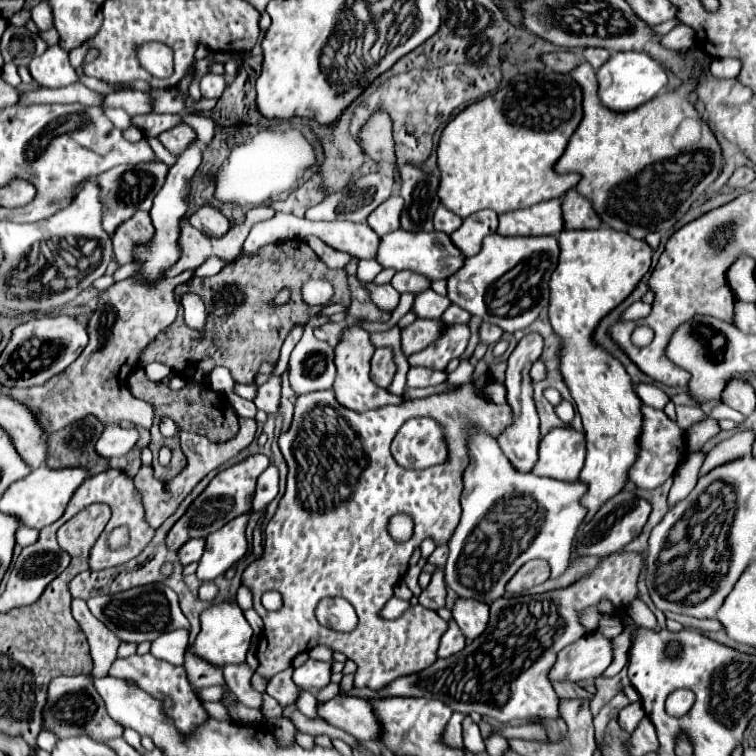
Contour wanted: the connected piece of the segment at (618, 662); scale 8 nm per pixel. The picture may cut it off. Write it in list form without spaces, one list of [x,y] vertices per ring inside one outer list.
[[[625,627],[615,639],[613,639],[613,653],[615,653],[615,657],[613,657],[613,663],[603,671],[603,677],[613,677],[613,675],[617,675],[621,669],[623,669],[623,665],[627,663],[627,651],[629,651],[629,645],[631,645],[631,631],[629,631],[629,627]]]

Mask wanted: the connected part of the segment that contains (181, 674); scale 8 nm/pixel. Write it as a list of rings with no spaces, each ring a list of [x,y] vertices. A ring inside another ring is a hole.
[[[147,653],[147,655],[131,655],[127,659],[115,659],[111,669],[109,669],[109,675],[117,677],[117,679],[135,681],[141,689],[145,689],[153,697],[157,697],[157,699],[161,697],[161,701],[165,703],[165,709],[169,711],[169,715],[175,723],[175,727],[185,735],[191,733],[191,729],[195,729],[197,725],[207,721],[207,711],[201,707],[199,699],[195,697],[193,687],[187,679],[187,673],[183,667],[175,667],[175,665],[161,661],[161,659],[153,657],[151,653]]]

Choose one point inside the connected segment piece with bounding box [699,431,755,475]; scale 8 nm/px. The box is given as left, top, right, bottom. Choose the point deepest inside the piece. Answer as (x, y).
(739, 445)

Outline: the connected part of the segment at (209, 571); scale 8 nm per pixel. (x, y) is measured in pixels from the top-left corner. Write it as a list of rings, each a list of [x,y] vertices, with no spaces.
[[[239,515],[223,525],[223,529],[217,529],[207,537],[205,553],[197,569],[197,577],[201,581],[213,581],[215,577],[223,575],[247,553],[247,521],[249,515]]]

